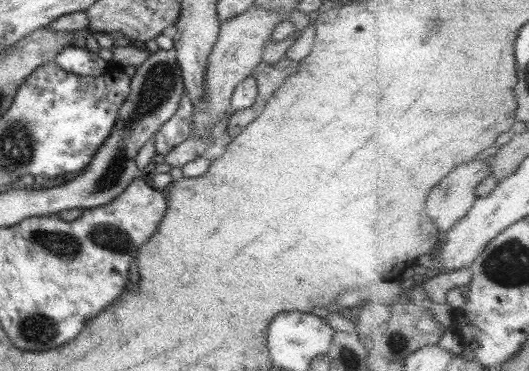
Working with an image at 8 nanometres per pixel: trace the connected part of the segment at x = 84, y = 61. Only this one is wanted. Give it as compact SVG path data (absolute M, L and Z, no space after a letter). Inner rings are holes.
M73 45L57 52L53 60L62 70L80 76L98 76L108 66L97 53Z

